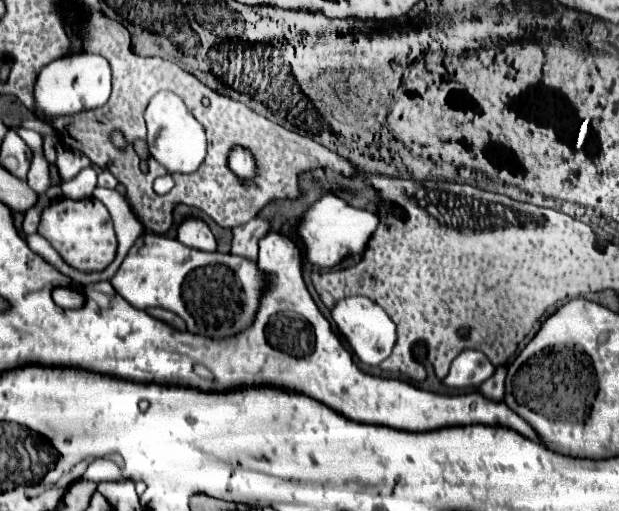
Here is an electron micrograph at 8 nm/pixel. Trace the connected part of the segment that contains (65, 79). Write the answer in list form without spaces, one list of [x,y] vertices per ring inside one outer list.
[[[80,53],[56,59],[42,67],[34,83],[34,115],[40,121],[54,121],[56,117],[76,115],[84,109],[96,109],[106,105],[110,97],[112,69],[108,61],[94,53]]]

